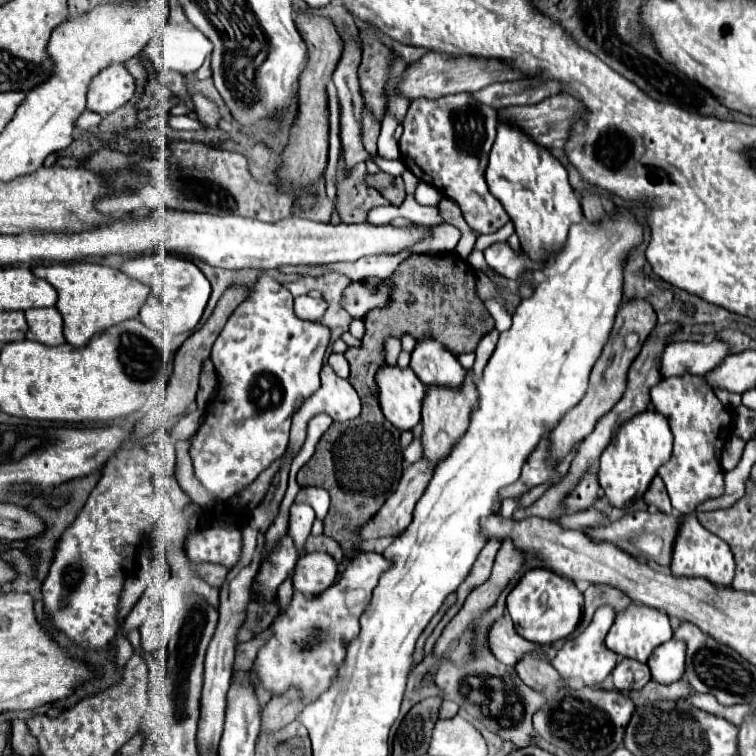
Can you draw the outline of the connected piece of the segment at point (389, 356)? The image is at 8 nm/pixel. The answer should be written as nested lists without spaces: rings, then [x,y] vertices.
[[[389,337],[384,342],[384,349],[386,351],[386,363],[391,366],[396,365],[399,354],[402,350],[400,339],[396,337]]]

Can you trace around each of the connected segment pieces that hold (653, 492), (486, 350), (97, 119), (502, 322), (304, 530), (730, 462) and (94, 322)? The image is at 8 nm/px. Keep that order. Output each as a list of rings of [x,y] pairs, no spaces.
[[[656,476],[650,484],[650,488],[646,490],[644,494],[644,500],[648,506],[656,506],[660,512],[666,512],[666,514],[672,514],[674,508],[670,506],[670,498],[668,498],[668,492],[666,492],[666,486],[662,482],[660,476]]]
[[[496,330],[488,332],[488,334],[480,340],[480,344],[478,344],[478,348],[476,348],[476,362],[474,362],[474,368],[472,368],[472,370],[474,370],[474,376],[482,376],[482,370],[484,370],[488,358],[492,356],[492,352],[494,352],[494,348],[496,348],[496,342],[498,342],[498,332],[496,332]]]
[[[84,110],[84,112],[80,114],[80,118],[76,120],[76,126],[82,128],[82,130],[90,130],[90,128],[96,128],[100,122],[102,122],[102,116],[92,114],[90,110]]]
[[[488,300],[488,302],[486,302],[486,308],[488,308],[490,314],[494,316],[494,320],[496,320],[496,330],[498,330],[498,332],[504,332],[504,330],[508,330],[508,328],[512,326],[512,318],[510,318],[510,314],[508,314],[498,302]]]
[[[294,504],[290,508],[290,528],[288,528],[288,532],[294,538],[300,554],[304,552],[304,542],[306,542],[310,530],[312,530],[313,522],[314,510],[308,504]]]
[[[732,435],[727,439],[724,446],[724,452],[722,452],[722,462],[720,462],[722,468],[724,468],[724,472],[736,468],[736,464],[738,464],[740,458],[742,458],[742,452],[744,452],[745,445],[746,441],[737,436]]]
[[[62,262],[62,264],[38,264],[32,268],[38,278],[48,280],[56,292],[56,308],[64,318],[64,338],[72,346],[84,346],[96,332],[106,330],[118,322],[136,318],[142,302],[148,298],[150,288],[124,272],[92,262]]]

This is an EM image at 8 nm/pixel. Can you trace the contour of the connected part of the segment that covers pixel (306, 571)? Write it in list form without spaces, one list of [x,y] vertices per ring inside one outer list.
[[[312,552],[298,558],[292,574],[292,584],[294,590],[302,592],[304,596],[314,596],[330,588],[336,582],[336,574],[338,574],[338,564],[334,562],[332,556],[322,552]]]

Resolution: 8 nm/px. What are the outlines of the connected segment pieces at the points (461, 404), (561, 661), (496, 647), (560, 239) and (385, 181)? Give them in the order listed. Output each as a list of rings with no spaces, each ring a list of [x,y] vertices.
[[[472,370],[466,372],[466,380],[464,380],[464,386],[460,386],[460,390],[452,390],[446,386],[426,386],[426,396],[422,402],[424,458],[436,464],[450,454],[454,442],[458,442],[458,438],[464,436],[464,430],[468,430],[472,410],[476,410],[478,406],[476,400],[478,400],[478,390],[472,378]]]
[[[600,606],[596,610],[592,622],[588,624],[588,628],[582,634],[578,634],[576,638],[564,642],[564,646],[558,650],[556,658],[552,660],[552,666],[558,670],[558,674],[564,682],[582,680],[586,686],[598,686],[614,670],[614,666],[618,664],[618,654],[604,646],[604,638],[608,634],[614,618],[616,618],[616,612],[612,606]]]
[[[498,618],[488,630],[488,648],[490,652],[504,662],[506,666],[514,666],[518,658],[530,650],[536,650],[536,644],[524,640],[516,630],[510,618]]]
[[[510,122],[498,124],[496,142],[490,152],[490,164],[486,168],[486,182],[490,192],[502,202],[506,212],[510,214],[520,244],[528,254],[536,254],[536,258],[544,258],[544,254],[556,256],[566,242],[568,228],[576,222],[582,222],[582,208],[576,192],[568,182],[568,172],[556,160],[550,150],[532,142],[520,128]]]
[[[378,172],[366,176],[366,182],[376,188],[392,205],[400,206],[406,196],[405,185],[400,176],[390,176],[386,172]]]

